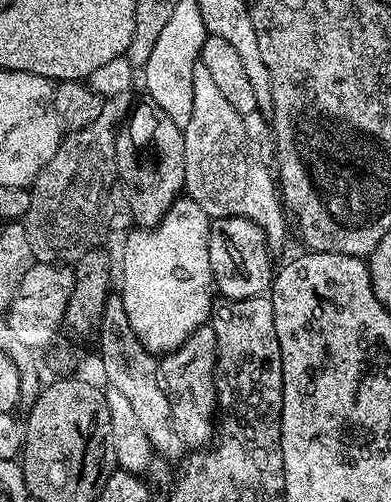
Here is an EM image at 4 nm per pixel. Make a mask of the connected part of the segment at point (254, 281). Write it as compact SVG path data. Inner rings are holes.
M219 216L211 219L208 234L208 262L212 266L215 289L225 299L243 300L263 295L272 283L272 250L264 230L248 218Z

